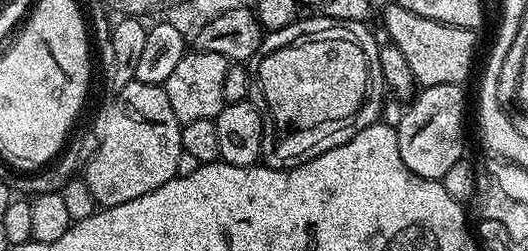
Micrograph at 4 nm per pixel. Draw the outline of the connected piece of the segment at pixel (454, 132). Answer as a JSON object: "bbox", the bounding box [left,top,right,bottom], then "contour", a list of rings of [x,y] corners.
{"bbox":[396,83,465,179],"contour":[[[460,83],[455,85],[431,85],[421,87],[415,98],[408,104],[406,111],[400,112],[401,120],[396,126],[399,137],[399,157],[403,157],[403,165],[411,169],[419,177],[441,179],[455,161],[459,161],[465,152],[465,90]]]}

